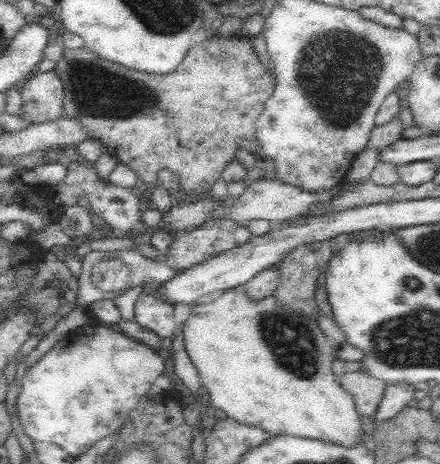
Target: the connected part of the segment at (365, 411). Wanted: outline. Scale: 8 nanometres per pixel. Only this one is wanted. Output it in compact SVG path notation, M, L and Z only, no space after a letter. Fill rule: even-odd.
M363 371L347 372L338 377L339 384L353 397L360 416L372 416L378 409L387 384Z

